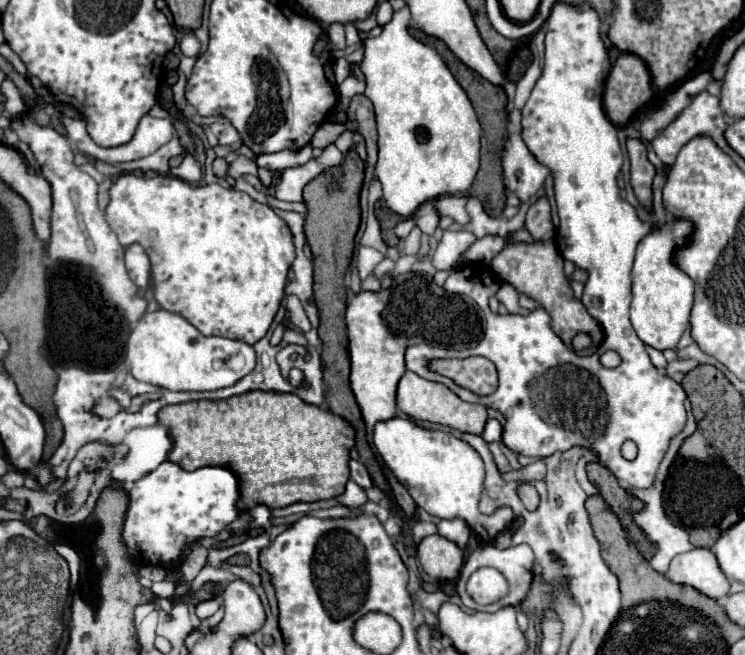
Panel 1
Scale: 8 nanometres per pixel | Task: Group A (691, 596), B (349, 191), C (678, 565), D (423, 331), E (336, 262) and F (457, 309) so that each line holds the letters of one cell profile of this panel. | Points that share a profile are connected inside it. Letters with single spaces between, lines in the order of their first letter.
A
B E
C
D F

